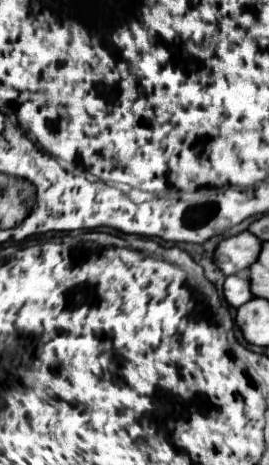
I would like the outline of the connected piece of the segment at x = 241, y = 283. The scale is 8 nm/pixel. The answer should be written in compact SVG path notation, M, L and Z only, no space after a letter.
M242 275L226 277L226 281L224 281L224 299L234 309L238 309L246 301L250 301L252 299L250 281L246 277L242 277Z

